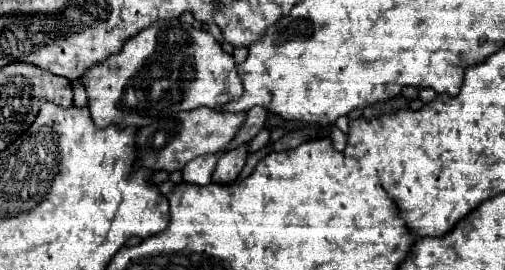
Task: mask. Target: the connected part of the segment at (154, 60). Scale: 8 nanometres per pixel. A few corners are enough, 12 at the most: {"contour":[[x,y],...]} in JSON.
{"contour":[[159,20],[83,76],[97,128],[243,92],[209,32]]}

